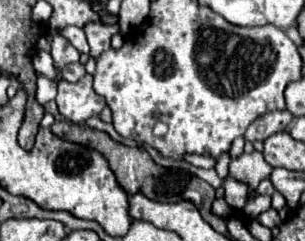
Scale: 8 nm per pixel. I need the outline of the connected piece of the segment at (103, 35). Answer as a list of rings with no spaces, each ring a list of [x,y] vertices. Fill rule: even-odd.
[[[92,22],[84,26],[86,32],[86,40],[90,44],[90,58],[98,60],[98,56],[102,56],[102,52],[106,52],[110,48],[110,38],[114,34],[120,32],[120,28],[116,24],[104,24],[104,22]]]

